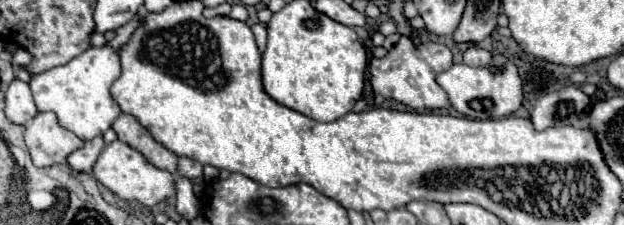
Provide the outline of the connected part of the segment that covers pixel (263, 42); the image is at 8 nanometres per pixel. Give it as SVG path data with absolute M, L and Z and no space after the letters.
M255 24L255 26L251 26L251 30L253 30L253 34L255 34L257 48L259 48L259 52L263 54L263 52L265 52L265 46L267 46L267 30L265 30L263 24Z

